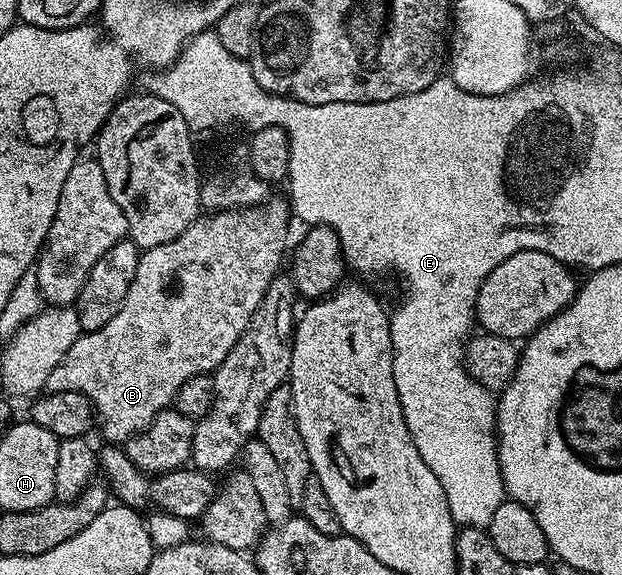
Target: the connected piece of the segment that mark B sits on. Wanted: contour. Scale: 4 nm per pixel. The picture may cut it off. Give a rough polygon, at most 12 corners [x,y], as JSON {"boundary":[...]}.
{"boundary":[[292,210],[199,216],[142,253],[120,311],[45,392],[144,431],[236,347]]}

